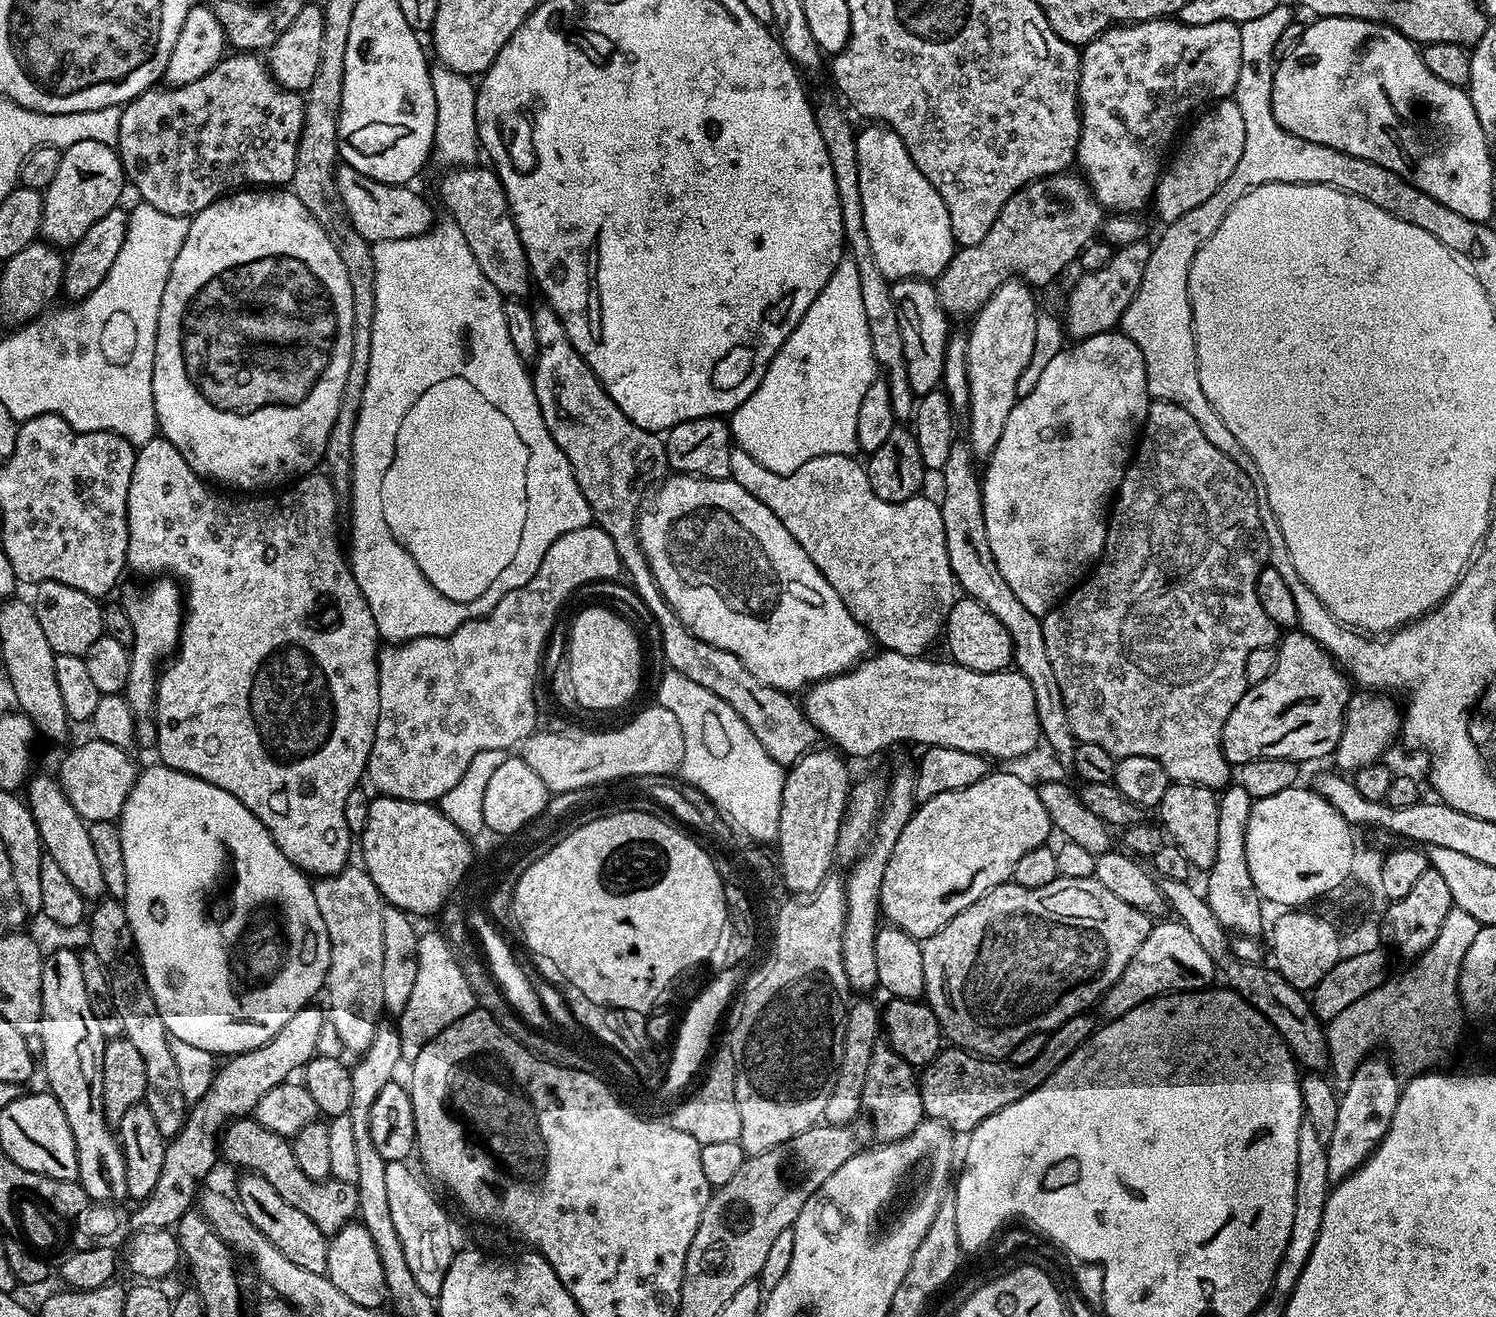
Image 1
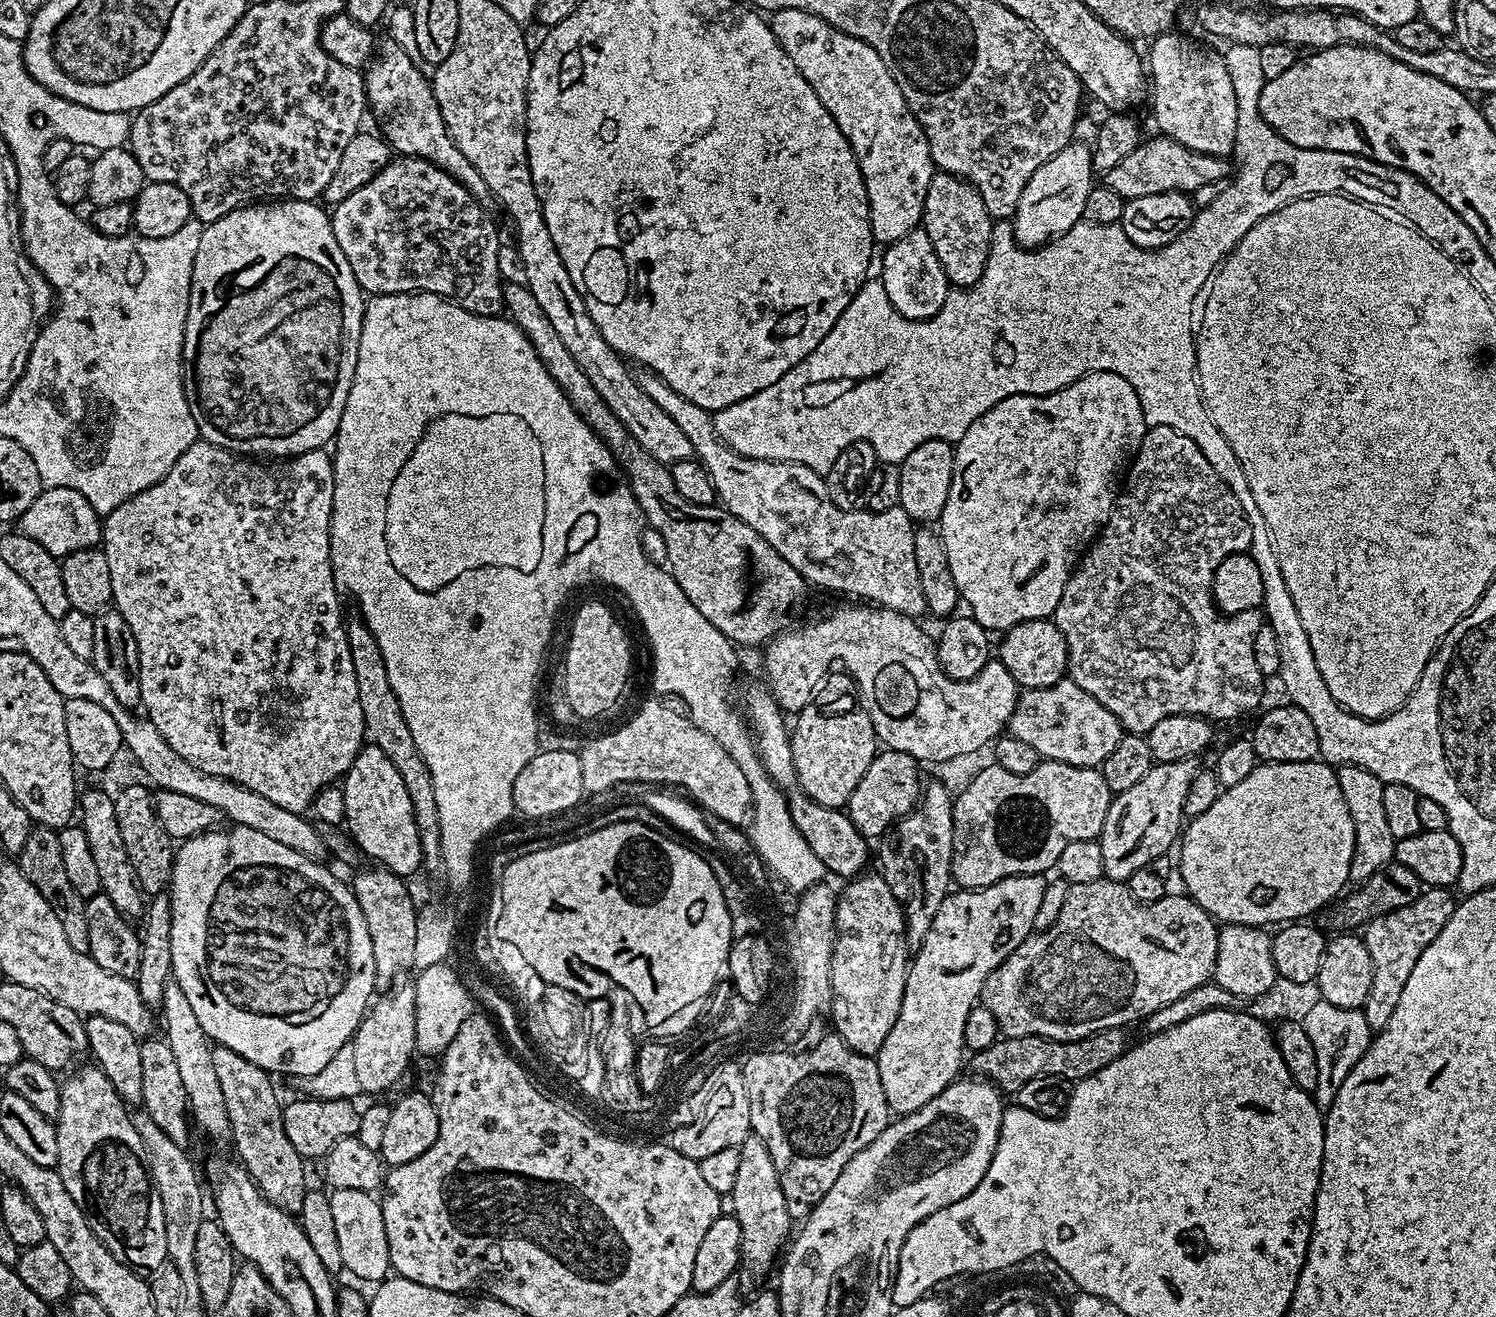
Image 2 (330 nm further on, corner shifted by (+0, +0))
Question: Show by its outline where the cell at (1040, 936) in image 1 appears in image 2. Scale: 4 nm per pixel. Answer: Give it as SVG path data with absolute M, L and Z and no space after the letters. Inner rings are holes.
M1102 878L1098 882L1071 885L1066 902L1062 906L1062 914L1058 914L1054 926L1050 926L1044 932L1033 931L1032 935L1022 942L1022 946L1018 946L1018 950L1011 952L984 981L982 1004L984 1000L985 1010L996 1019L995 1027L1004 1036L1041 1036L1047 1040L1081 1040L1111 1028L1124 1028L1131 1020L1143 1021L1144 1017L1165 1008L1175 999L1182 998L1182 994L1187 994L1189 990L1194 990L1200 984L1209 983L1212 967L1216 961L1220 928L1217 921L1212 919L1212 915L1202 910L1202 906L1198 906L1198 902L1194 902L1191 896L1179 895L1169 894L1153 904L1139 904L1130 894L1127 883L1118 880Z

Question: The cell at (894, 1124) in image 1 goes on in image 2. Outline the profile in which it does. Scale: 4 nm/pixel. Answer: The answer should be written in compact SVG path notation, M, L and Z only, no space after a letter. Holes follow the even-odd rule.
M936 780L930 781L929 784L927 781L922 788L920 803L895 825L896 845L884 856L882 875L886 886L890 886L890 894L894 894L894 898L900 903L904 911L904 921L908 927L906 938L908 939L908 947L912 950L919 949L926 938L926 934L930 934L930 925L934 923L934 914L938 914L938 906L942 906L942 902L950 895L950 889L954 884L952 879L952 855L954 854L953 803L953 793L948 793L946 785L939 784Z

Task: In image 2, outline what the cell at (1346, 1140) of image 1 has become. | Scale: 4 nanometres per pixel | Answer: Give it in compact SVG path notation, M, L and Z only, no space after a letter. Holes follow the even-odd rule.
M1429 887L1421 891L1419 898L1410 902L1410 906L1402 906L1390 914L1374 918L1363 929L1362 939L1366 950L1370 950L1372 981L1362 1011L1373 1033L1380 1033L1390 1022L1398 1010L1402 990L1405 989L1406 982L1410 982L1414 966L1418 966L1418 958L1422 958L1426 946L1438 938L1442 926L1446 926L1450 914L1454 914L1458 900L1452 894L1447 888Z

